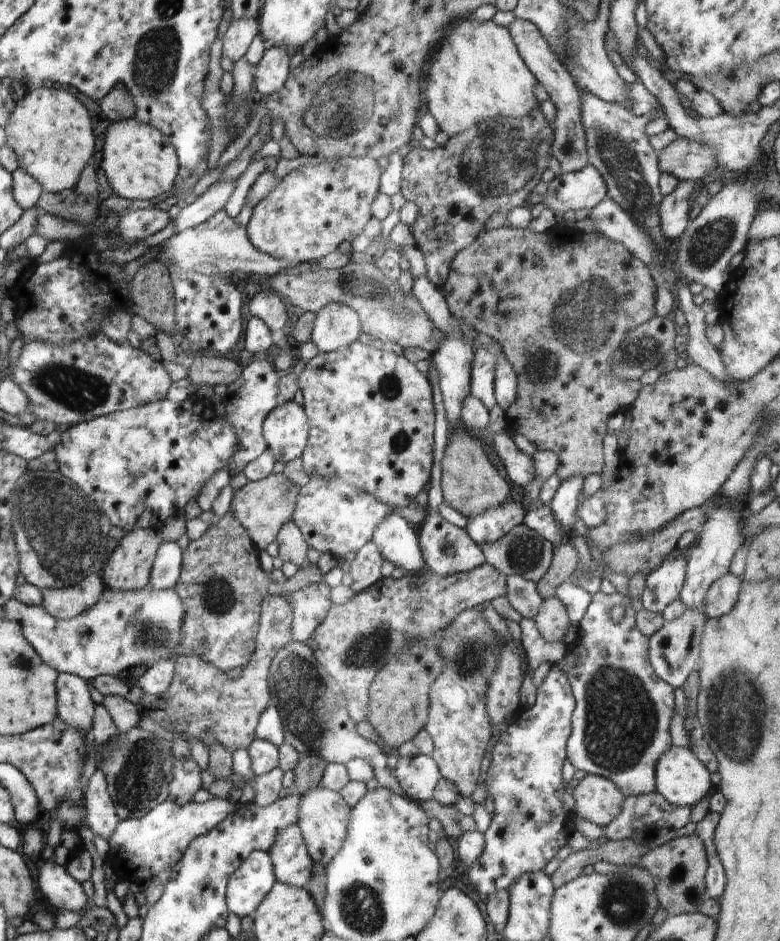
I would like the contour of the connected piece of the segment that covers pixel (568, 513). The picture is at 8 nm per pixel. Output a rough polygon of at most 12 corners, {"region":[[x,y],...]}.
{"region":[[584,476],[561,481],[549,507],[569,532],[576,522]]}

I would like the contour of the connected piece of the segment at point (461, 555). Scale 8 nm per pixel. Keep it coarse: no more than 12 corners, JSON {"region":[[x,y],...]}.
{"region":[[432,387],[433,465],[417,527],[426,570],[447,577],[486,564],[468,533],[441,517],[441,460],[449,422]]}

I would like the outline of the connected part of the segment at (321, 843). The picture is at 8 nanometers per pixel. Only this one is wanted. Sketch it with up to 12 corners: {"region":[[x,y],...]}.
{"region":[[322,786],[300,796],[297,825],[327,867],[346,840],[351,808]]}

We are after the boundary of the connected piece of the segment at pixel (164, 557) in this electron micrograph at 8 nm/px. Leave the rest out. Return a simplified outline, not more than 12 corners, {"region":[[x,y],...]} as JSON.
{"region":[[164,541],[152,570],[155,589],[174,588],[183,550]]}

